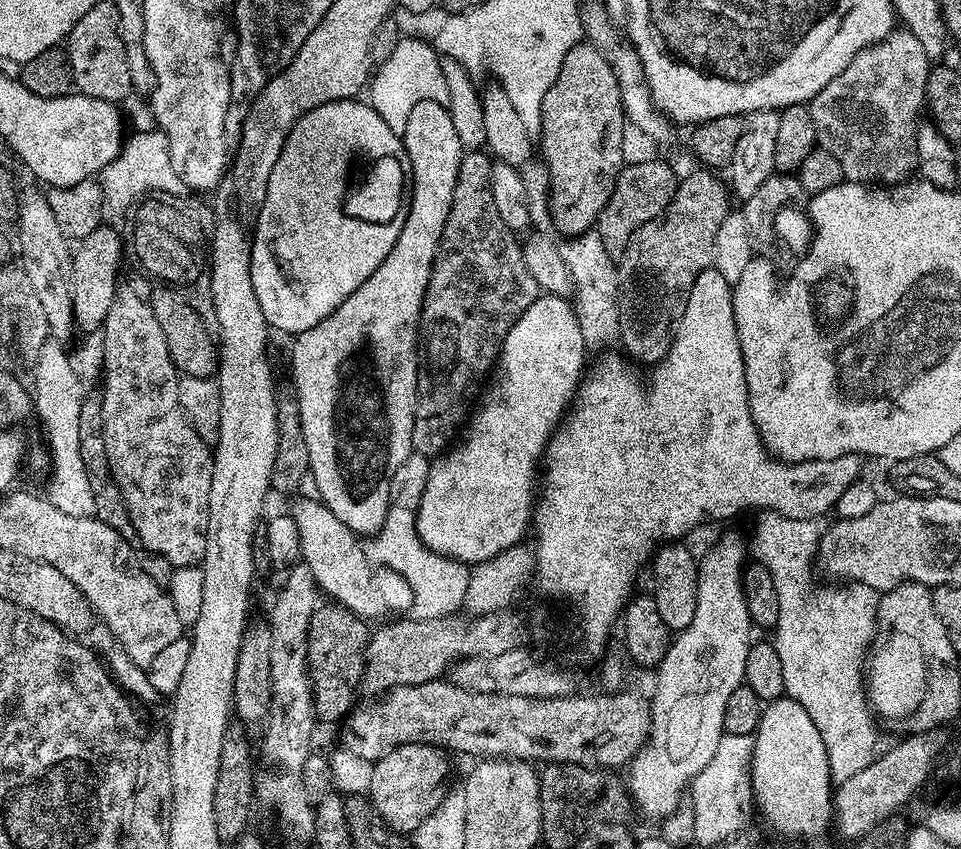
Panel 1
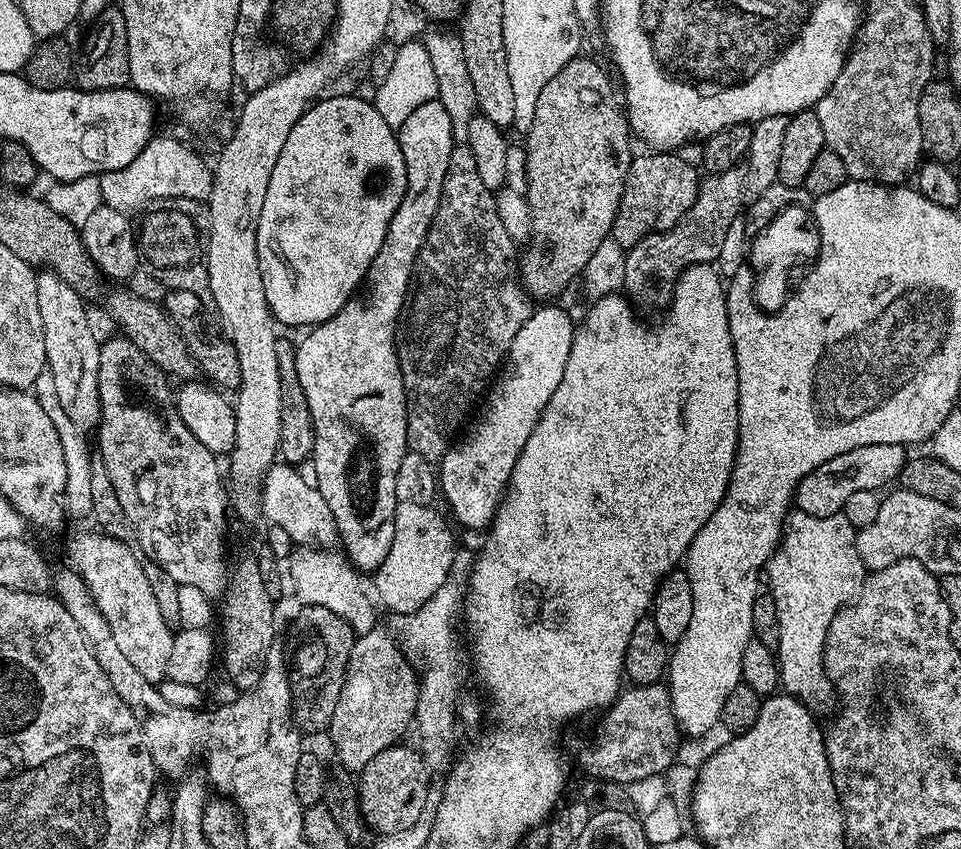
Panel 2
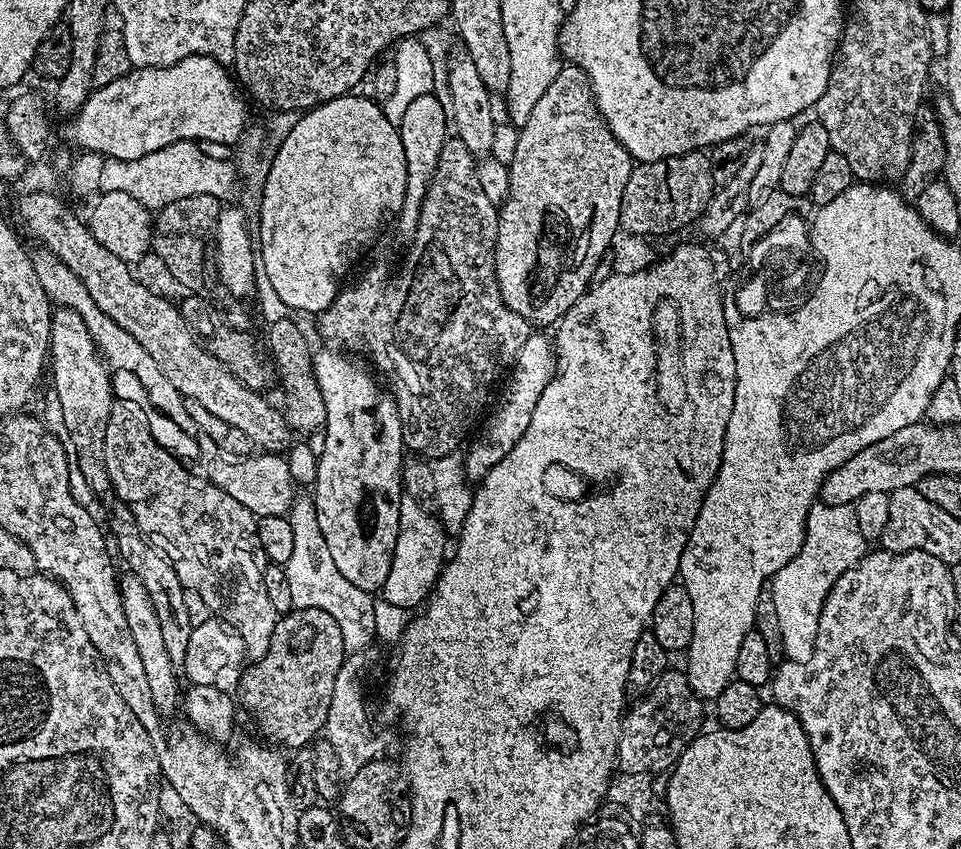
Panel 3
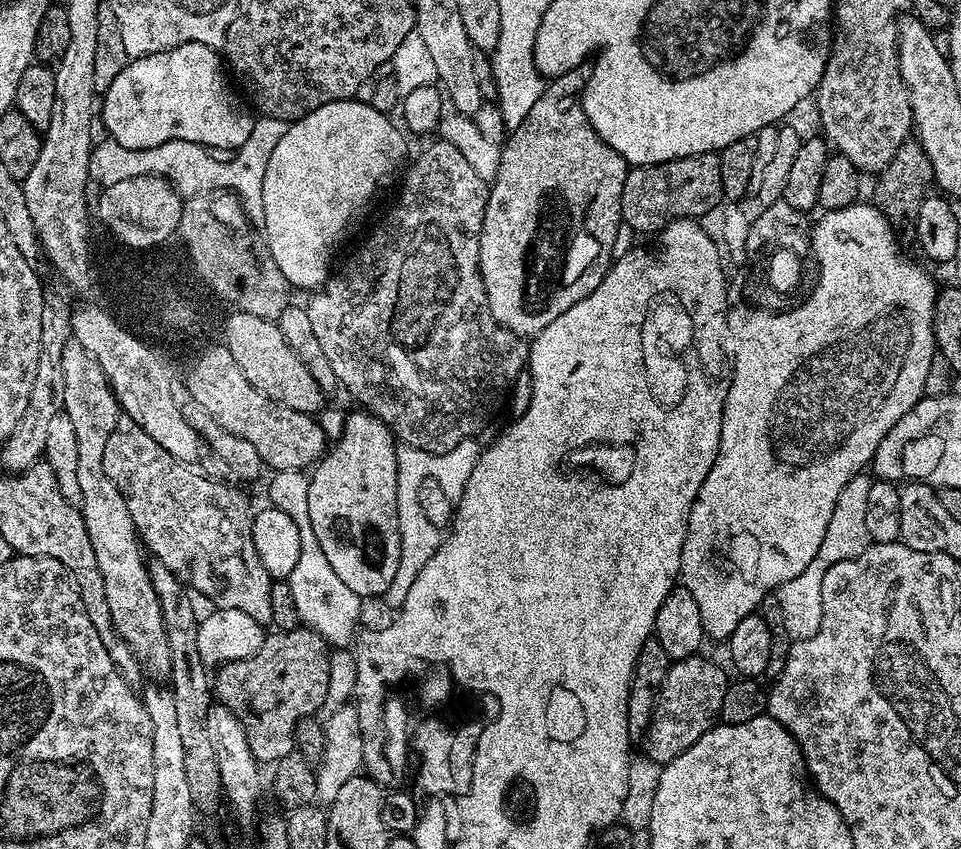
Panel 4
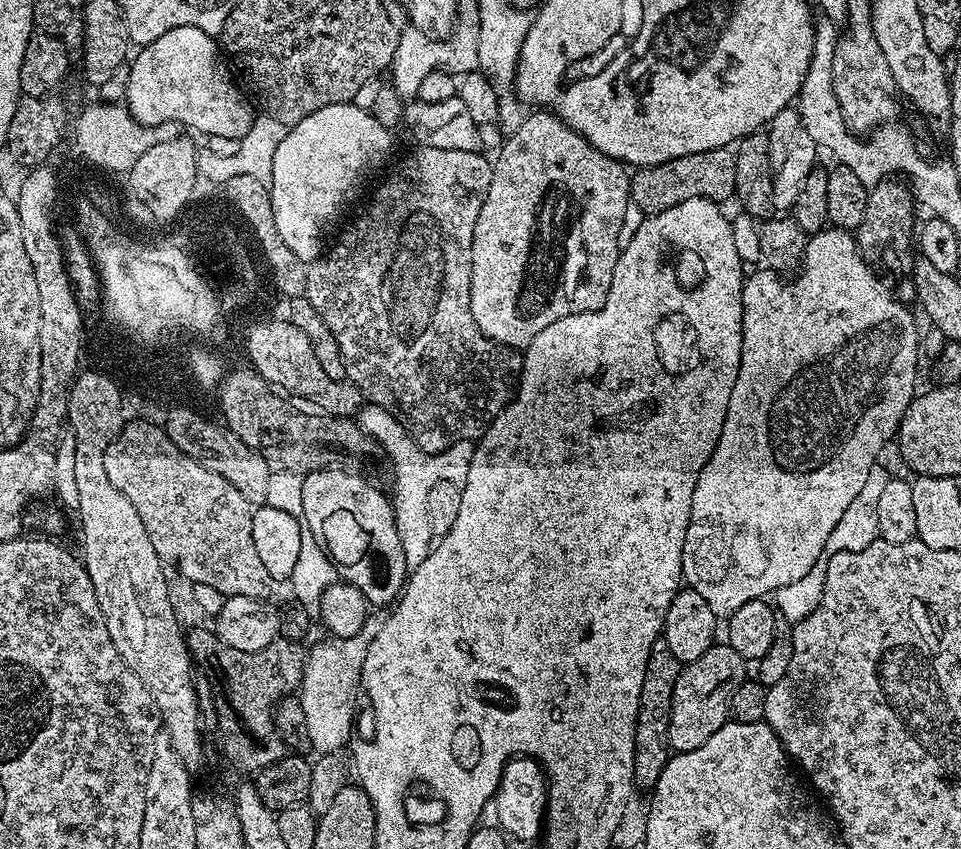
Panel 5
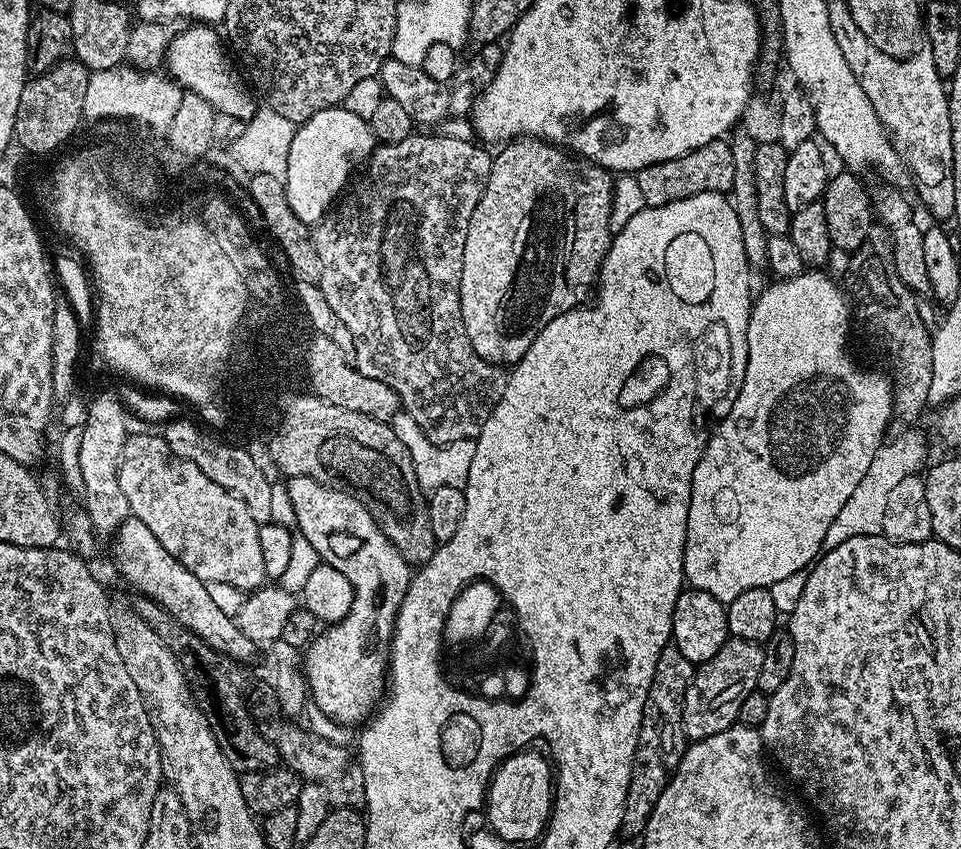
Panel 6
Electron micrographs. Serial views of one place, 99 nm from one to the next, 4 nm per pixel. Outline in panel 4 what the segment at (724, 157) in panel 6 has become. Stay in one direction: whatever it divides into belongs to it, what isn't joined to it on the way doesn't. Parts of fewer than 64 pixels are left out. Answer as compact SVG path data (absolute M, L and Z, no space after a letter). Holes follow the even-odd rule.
M703 152L661 164L633 167L626 178L626 186L622 186L620 219L632 227L633 233L658 234L675 220L704 218L700 216L711 208L719 209L720 200L724 199L720 157L715 152Z

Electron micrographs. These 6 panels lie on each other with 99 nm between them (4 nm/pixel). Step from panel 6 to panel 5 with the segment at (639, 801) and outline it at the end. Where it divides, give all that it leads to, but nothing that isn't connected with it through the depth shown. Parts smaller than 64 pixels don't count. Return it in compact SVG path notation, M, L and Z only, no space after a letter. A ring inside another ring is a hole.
M664 639L654 642L650 658L646 662L646 678L642 678L642 694L636 715L636 741L634 742L634 774L633 785L637 789L651 790L656 787L658 778L662 778L662 770L670 755L668 746L668 719L674 686L680 677L681 664L674 654L670 654L670 646Z

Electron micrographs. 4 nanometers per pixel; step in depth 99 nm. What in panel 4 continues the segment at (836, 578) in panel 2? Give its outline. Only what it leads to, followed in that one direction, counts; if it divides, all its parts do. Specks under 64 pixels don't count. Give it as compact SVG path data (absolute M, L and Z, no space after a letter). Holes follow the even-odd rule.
M867 475L855 476L846 482L846 490L838 496L834 506L834 514L830 524L826 526L826 538L822 538L822 546L816 555L816 562L807 568L798 578L786 582L775 593L776 600L782 606L782 618L786 621L786 630L793 640L814 638L818 634L818 626L822 626L822 578L830 566L843 560L854 558L870 547L866 530L866 494L870 494L873 481Z

